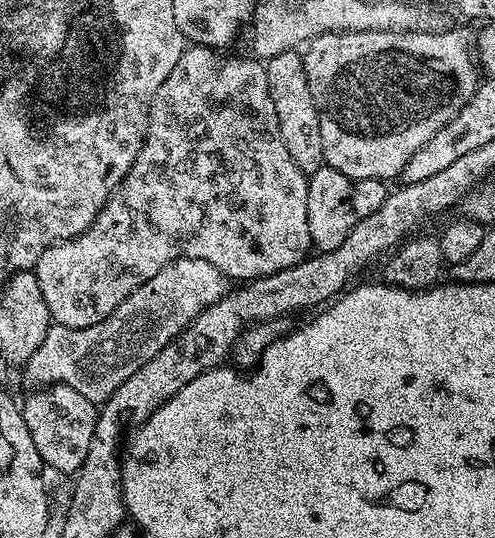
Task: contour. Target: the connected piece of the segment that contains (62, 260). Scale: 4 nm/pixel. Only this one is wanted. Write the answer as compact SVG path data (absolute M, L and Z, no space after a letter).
M203 46L185 47L182 58L174 70L170 70L168 77L158 86L154 94L154 102L150 106L148 119L148 133L142 142L142 150L138 150L138 158L134 158L134 166L126 174L124 181L112 191L112 197L106 206L96 215L96 220L80 236L73 240L62 240L58 244L51 244L38 258L34 269L38 278L38 286L42 286L42 298L48 307L48 315L53 321L62 326L71 328L85 328L102 322L110 314L114 314L116 307L125 300L138 286L142 286L158 270L165 268L172 260L184 258L198 258L202 262L210 262L210 266L217 268L220 273L227 276L232 282L251 282L261 276L269 276L287 268L293 268L309 255L312 248L310 238L310 225L306 222L306 190L308 189L308 176L295 165L294 159L286 150L279 133L278 114L275 113L274 104L270 98L270 88L267 85L267 70L259 59L224 60L213 49Z

